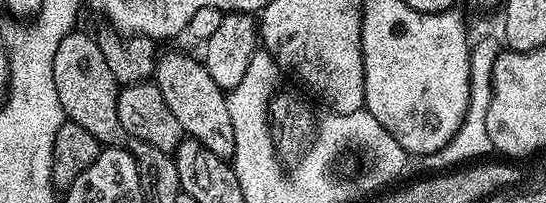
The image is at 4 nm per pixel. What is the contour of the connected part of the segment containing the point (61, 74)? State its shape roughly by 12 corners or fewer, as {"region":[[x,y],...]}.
{"region":[[75,31],[53,60],[67,120],[105,148],[128,138],[119,84],[97,40]]}

